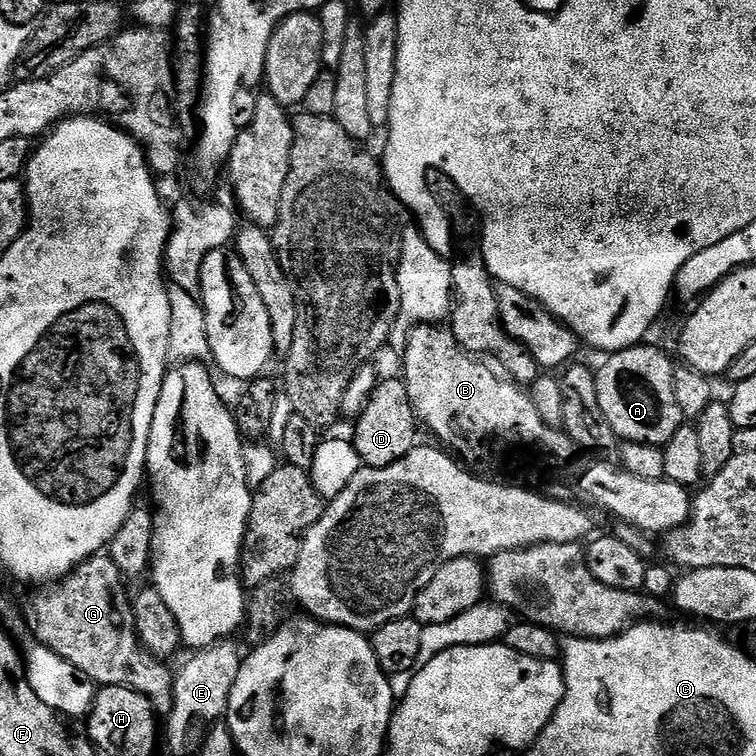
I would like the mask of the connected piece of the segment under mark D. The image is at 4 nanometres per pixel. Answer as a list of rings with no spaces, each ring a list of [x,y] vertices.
[[[384,379],[376,386],[370,403],[356,426],[354,443],[361,461],[370,468],[385,468],[413,452],[421,443],[422,421],[416,414],[410,390],[403,379]]]

